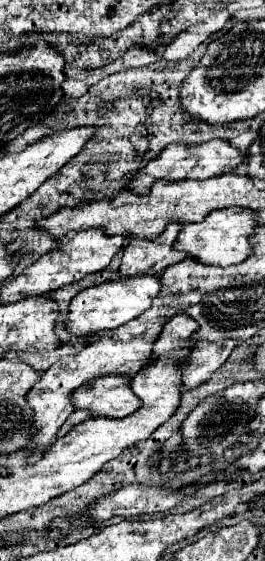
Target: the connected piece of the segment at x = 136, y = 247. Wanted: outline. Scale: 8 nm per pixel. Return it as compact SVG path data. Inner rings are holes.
M173 225L165 227L165 233L157 237L157 241L137 241L131 239L127 243L127 249L123 251L123 261L121 261L121 277L133 277L133 275L143 275L143 273L153 273L161 275L163 269L169 265L175 265L187 257L187 253L181 253L173 249L173 243L179 235L183 225Z

